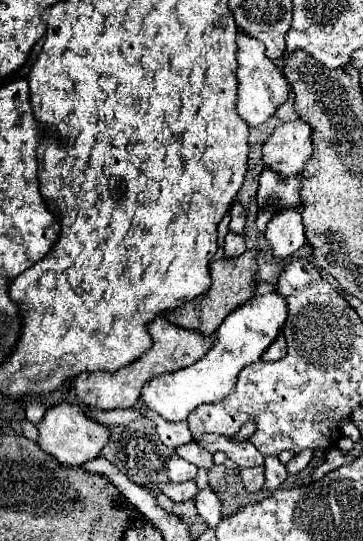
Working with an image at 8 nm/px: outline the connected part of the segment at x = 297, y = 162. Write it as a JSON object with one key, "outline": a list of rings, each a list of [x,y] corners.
{"outline":[[[303,120],[275,128],[263,146],[263,164],[283,176],[301,172],[313,154],[311,132],[313,128]]]}

